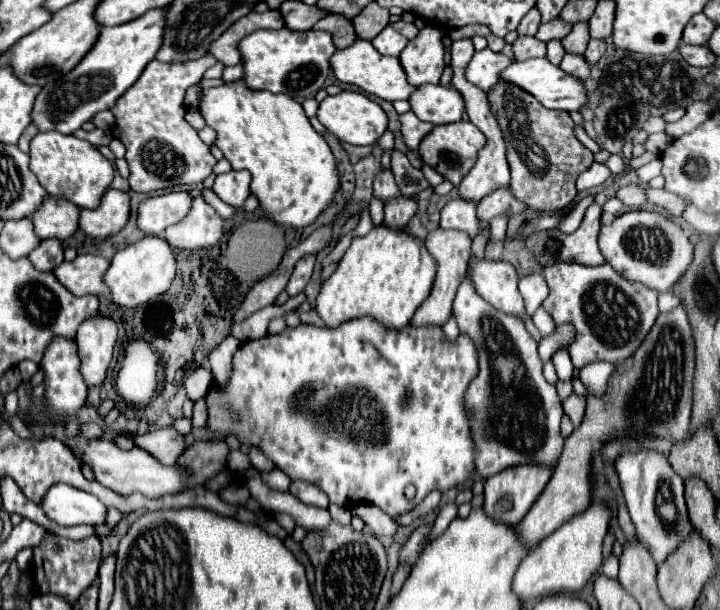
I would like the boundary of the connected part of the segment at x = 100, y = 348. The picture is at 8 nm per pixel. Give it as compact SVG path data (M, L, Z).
M100 312L80 324L76 342L82 360L82 376L88 386L100 386L104 382L110 368L116 338L118 324Z

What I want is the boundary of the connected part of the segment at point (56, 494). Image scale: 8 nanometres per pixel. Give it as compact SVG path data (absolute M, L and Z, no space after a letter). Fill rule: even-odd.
M54 484L44 494L40 508L46 516L60 526L76 524L104 524L106 506L92 494L72 488L68 484Z

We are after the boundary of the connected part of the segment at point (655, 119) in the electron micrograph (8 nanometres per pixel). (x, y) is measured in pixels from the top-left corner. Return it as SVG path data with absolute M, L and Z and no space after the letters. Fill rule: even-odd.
M652 116L650 117L643 126L643 129L648 134L653 134L657 132L662 132L665 130L666 123L661 116Z

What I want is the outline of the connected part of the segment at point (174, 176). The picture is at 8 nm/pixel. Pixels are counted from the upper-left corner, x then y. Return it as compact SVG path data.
M206 54L200 60L190 60L190 62L178 62L178 64L164 64L158 60L152 60L140 78L136 80L134 86L130 86L116 106L112 108L116 116L116 126L122 130L122 144L126 146L126 162L130 166L130 188L136 192L156 192L164 188L174 188L174 186L192 186L192 184L202 184L206 176L212 174L212 168L216 164L216 158L210 154L210 148L198 138L198 132L184 120L186 108L184 108L184 92L188 86L198 84L202 74L216 64L216 58L212 54Z

